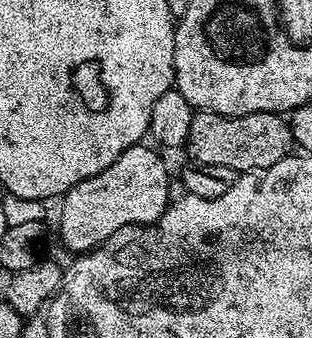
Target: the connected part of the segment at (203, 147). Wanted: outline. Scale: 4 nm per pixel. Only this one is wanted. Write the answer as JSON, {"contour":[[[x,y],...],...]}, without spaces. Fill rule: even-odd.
{"contour":[[[197,112],[190,123],[187,155],[198,163],[230,167],[236,174],[274,167],[293,152],[291,124],[279,113],[251,113],[241,117],[223,117],[217,113]]]}

